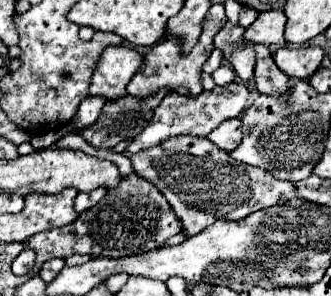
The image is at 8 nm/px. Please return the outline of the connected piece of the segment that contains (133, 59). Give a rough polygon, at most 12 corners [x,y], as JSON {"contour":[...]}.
{"contour":[[123,45],[105,47],[89,93],[123,97],[143,55]]}

